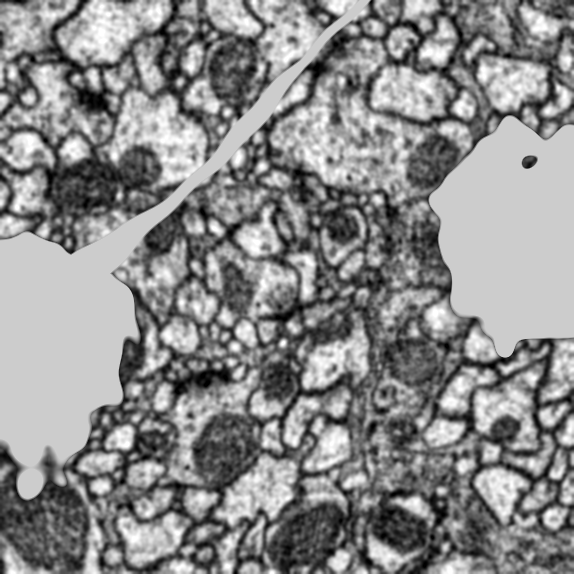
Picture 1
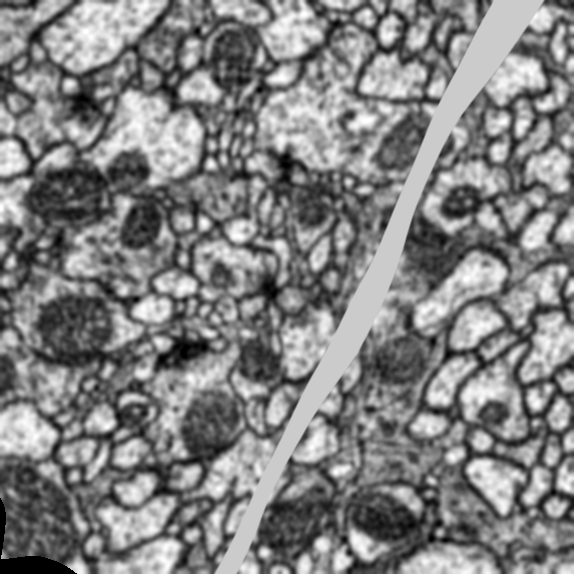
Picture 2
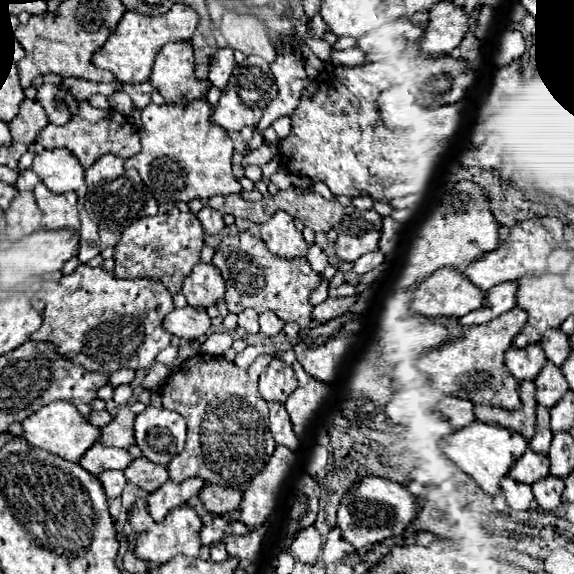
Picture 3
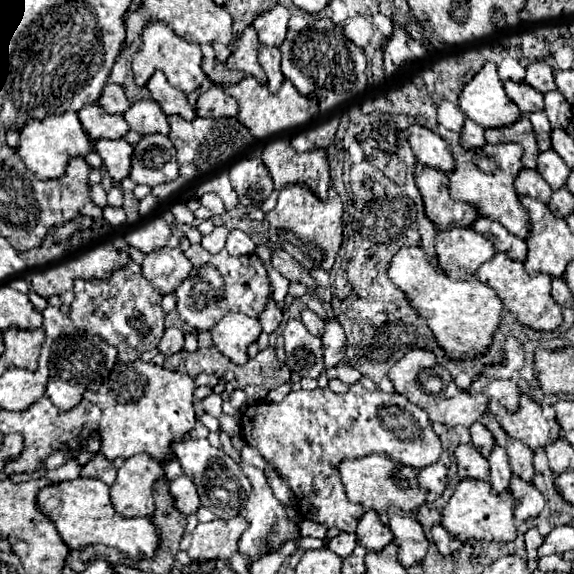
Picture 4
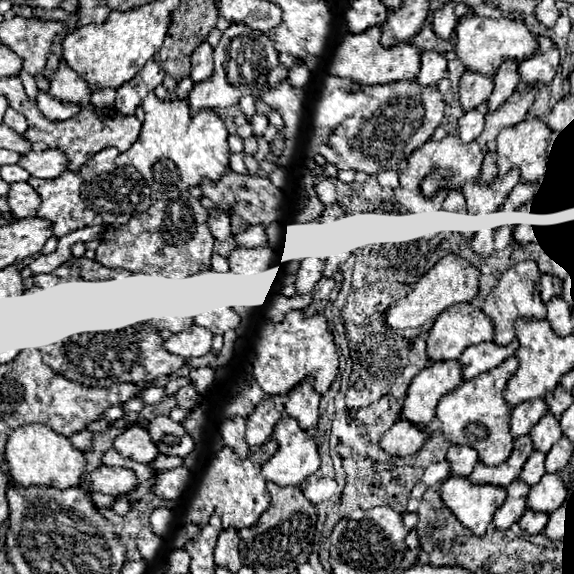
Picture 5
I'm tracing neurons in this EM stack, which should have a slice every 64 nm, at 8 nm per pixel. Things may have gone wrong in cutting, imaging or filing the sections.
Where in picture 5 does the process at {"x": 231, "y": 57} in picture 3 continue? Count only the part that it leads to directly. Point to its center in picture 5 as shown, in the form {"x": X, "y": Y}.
{"x": 202, "y": 63}

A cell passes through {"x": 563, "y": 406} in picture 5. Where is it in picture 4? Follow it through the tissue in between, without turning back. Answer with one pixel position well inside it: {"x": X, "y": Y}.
{"x": 562, "y": 202}

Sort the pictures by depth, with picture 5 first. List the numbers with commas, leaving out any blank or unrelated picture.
5, 2, 1, 4, 3

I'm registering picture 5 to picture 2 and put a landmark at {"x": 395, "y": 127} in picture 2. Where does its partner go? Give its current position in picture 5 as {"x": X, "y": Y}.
{"x": 378, "y": 109}

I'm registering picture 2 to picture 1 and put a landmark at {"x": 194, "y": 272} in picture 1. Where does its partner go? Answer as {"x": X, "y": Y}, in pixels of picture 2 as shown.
{"x": 177, "y": 257}

